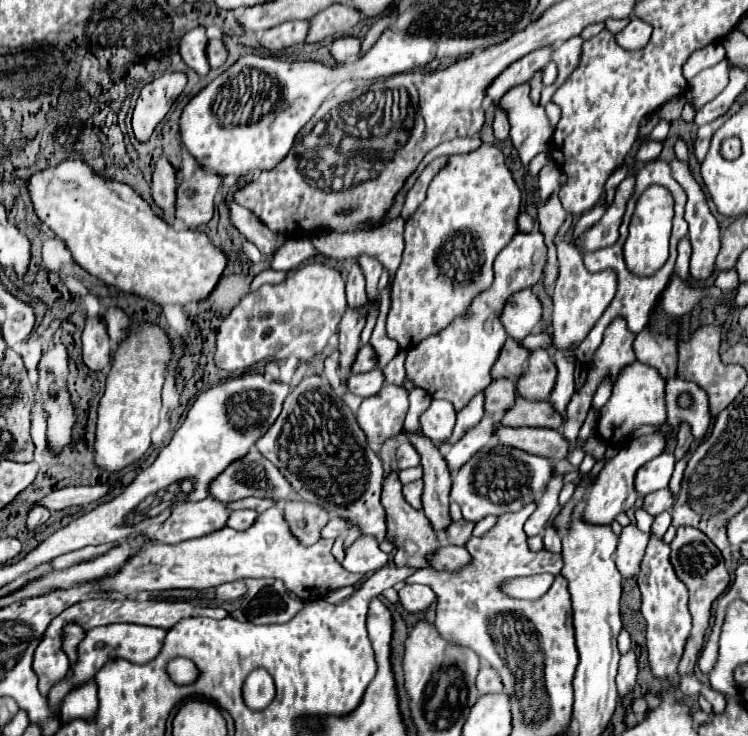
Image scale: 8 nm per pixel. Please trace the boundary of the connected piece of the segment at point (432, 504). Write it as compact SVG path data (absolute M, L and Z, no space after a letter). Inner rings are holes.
M405 435L413 447L421 455L421 467L423 467L423 513L431 521L433 529L437 533L445 533L447 527L453 523L449 515L449 491L451 491L451 473L443 459L443 455L429 443L423 435Z

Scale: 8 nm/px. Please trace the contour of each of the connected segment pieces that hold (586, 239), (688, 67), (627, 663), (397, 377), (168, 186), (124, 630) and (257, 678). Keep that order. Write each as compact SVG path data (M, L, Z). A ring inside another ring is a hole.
M629 175L617 187L615 199L613 199L611 207L607 209L607 213L593 227L589 227L585 233L575 237L575 245L577 245L577 249L581 253L597 251L597 249L609 247L609 245L613 245L617 241L619 225L621 225L627 201L633 195L633 189L635 189L635 175Z
M715 43L715 45L709 45L709 47L705 47L705 49L695 51L695 53L687 59L687 63L685 63L685 67L683 67L685 79L691 81L697 73L701 73L701 71L707 69L707 67L717 65L717 63L723 61L723 59L725 59L725 47L723 47L721 43Z
M629 651L625 655L621 655L619 661L619 673L617 673L617 691L619 695L627 695L637 683L637 661L635 661L635 653Z
M399 351L397 357L389 363L389 367L383 369L387 383L403 385L403 379L405 379L405 355L407 355L407 351Z
M161 157L155 165L153 171L153 201L163 209L163 211L173 211L175 209L175 169L171 167L171 163Z
M111 623L111 625L103 625L103 627L93 627L87 637L79 643L79 661L69 669L67 677L63 681L59 681L51 691L49 691L49 703L51 703L51 711L55 715L59 715L61 709L61 701L63 697L77 685L89 681L91 677L95 677L95 673L99 671L99 667L103 667L103 663L107 659L113 657L123 657L127 661L133 661L137 665L145 665L149 661L153 661L161 649L161 643L165 639L165 629L159 627L147 627L147 625L135 625L135 623Z
M257 669L246 678L242 695L245 704L252 710L262 710L266 704L270 704L275 696L275 685L272 677L263 671Z

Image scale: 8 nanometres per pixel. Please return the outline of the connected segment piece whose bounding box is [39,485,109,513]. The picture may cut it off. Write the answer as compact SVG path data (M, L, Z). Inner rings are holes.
M107 485L65 487L65 489L53 491L45 499L41 499L39 503L45 505L53 513L53 511L61 511L61 509L67 509L67 507L87 507L89 503L93 503L93 501L101 499L103 495L107 495L107 491L109 491Z

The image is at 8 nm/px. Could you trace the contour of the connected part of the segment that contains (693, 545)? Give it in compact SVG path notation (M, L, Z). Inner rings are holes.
M679 527L677 529L677 537L673 539L671 543L671 563L677 571L677 577L687 583L687 589L689 589L689 611L693 615L693 629L691 629L691 635L689 635L689 641L687 641L687 647L685 647L685 655L679 663L679 689L685 696L693 696L696 694L703 695L711 705L713 705L713 713L723 713L725 711L725 697L717 691L713 691L711 687L705 687L700 682L693 669L697 665L697 659L699 659L699 653L701 653L701 647L703 647L703 637L705 637L705 631L709 627L709 619L711 619L711 605L713 601L727 589L729 585L729 573L725 569L725 561L721 557L721 551L713 545L713 541L699 529L695 527Z

